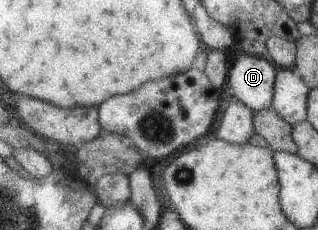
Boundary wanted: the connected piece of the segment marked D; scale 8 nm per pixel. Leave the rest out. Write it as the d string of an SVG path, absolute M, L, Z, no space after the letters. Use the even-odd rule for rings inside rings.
M244 52L238 55L237 60L231 56L227 87L233 88L236 101L253 112L271 107L279 68L266 56L249 56Z

